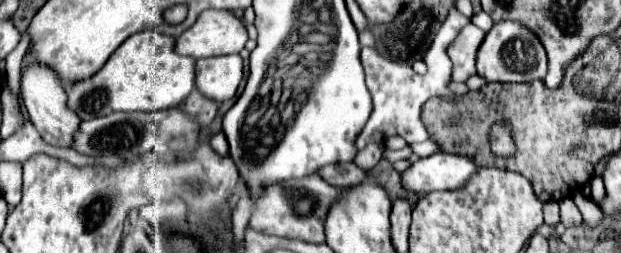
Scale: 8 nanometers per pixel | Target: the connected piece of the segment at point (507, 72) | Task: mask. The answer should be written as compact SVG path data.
M498 22L482 40L476 54L476 70L488 82L534 82L546 74L546 52L530 30L516 22Z

